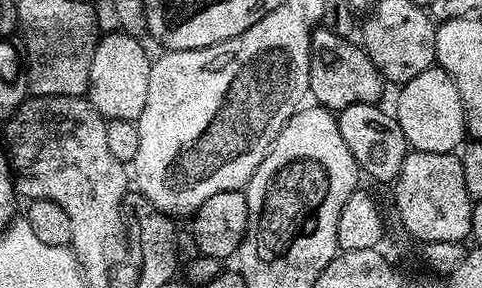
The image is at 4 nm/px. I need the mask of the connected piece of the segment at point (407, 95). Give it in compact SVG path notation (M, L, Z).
M439 65L430 66L418 73L418 77L403 84L399 91L400 96L396 99L394 114L398 125L402 125L402 133L411 150L452 153L465 142L462 93L458 93L458 85L454 85L452 78Z

